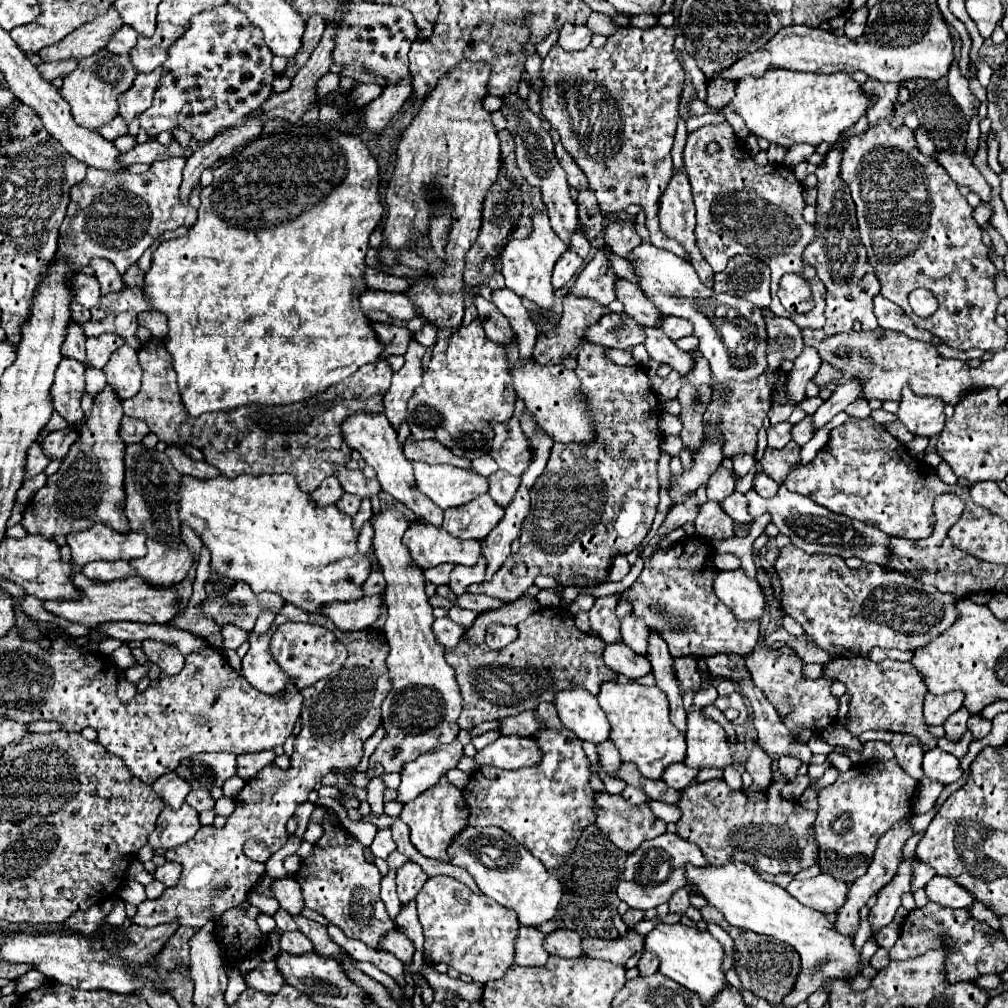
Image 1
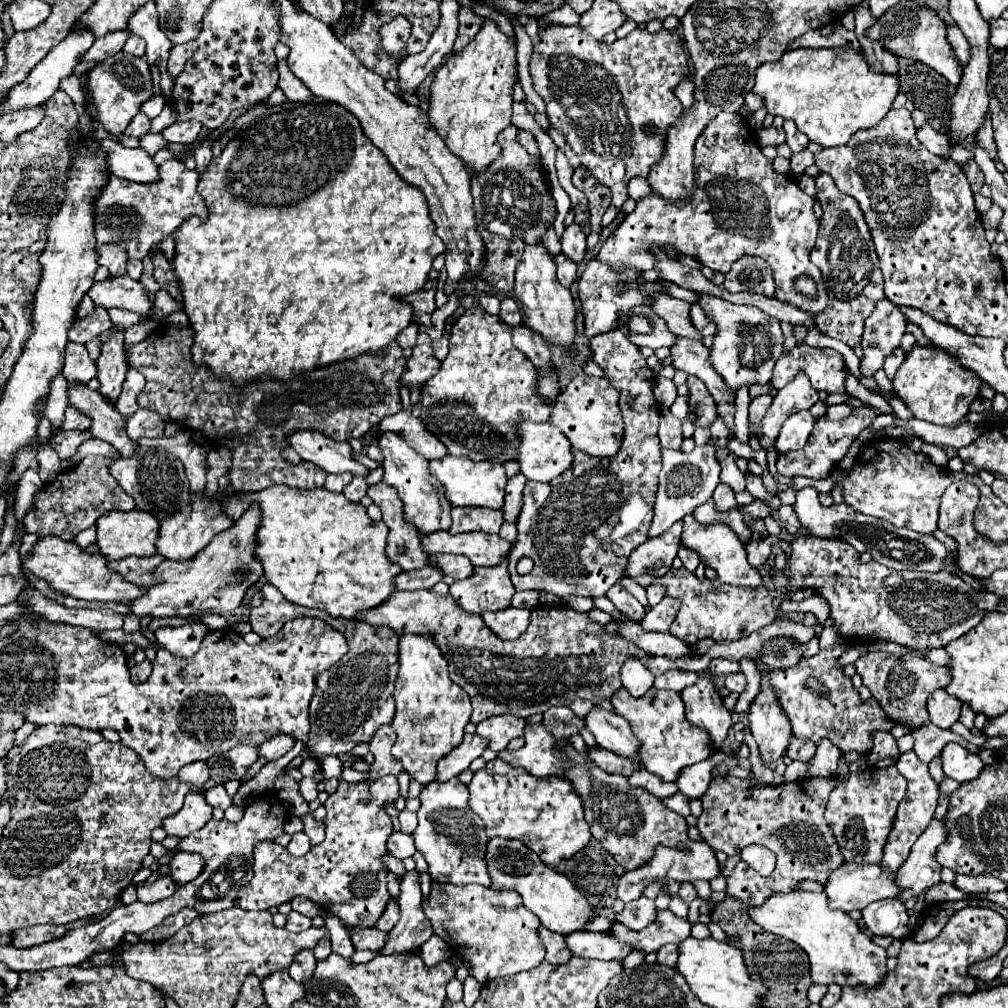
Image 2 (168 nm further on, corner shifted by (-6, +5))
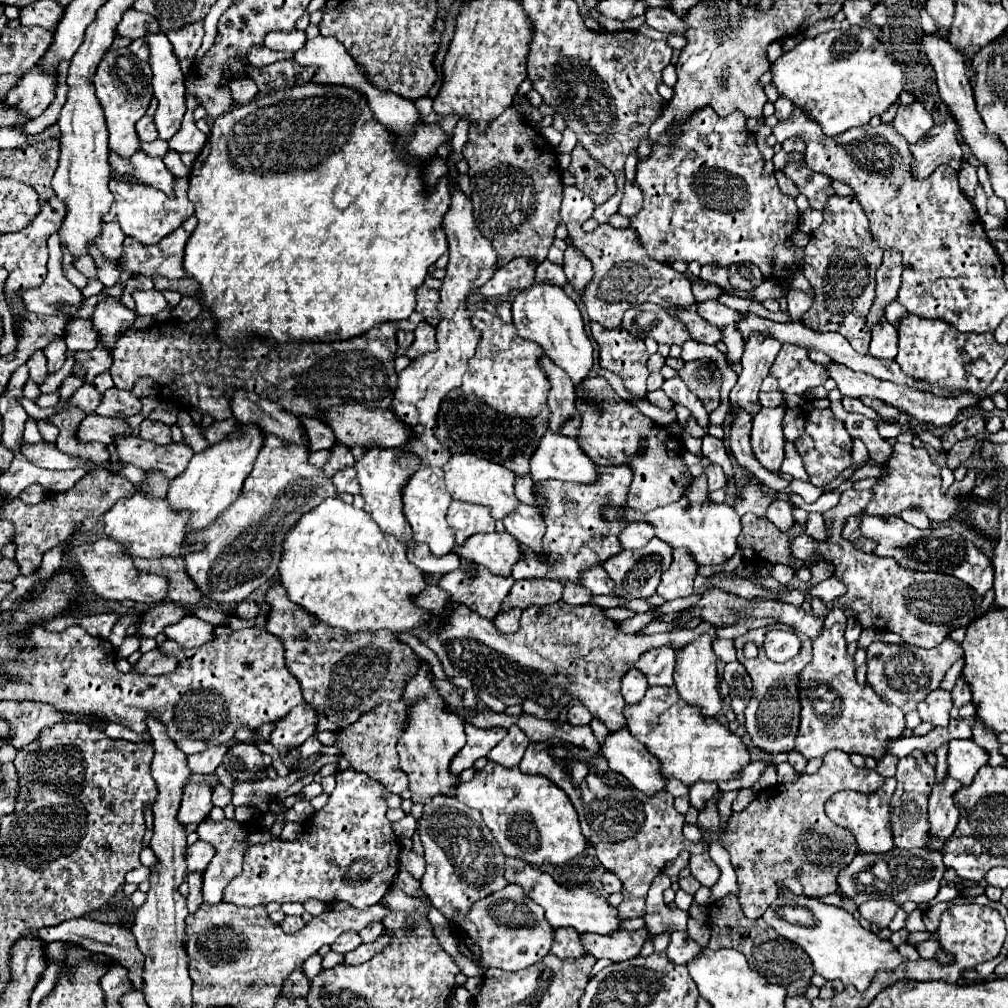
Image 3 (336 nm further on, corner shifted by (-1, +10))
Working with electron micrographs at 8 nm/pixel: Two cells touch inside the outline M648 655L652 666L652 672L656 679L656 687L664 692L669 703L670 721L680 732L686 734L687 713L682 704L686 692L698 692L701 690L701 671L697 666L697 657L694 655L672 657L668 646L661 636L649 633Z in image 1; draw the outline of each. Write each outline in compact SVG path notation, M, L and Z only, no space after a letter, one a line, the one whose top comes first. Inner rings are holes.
M649 633L648 648L649 661L656 679L656 687L660 688L668 699L670 721L680 732L686 734L687 713L684 711L683 696L679 692L679 687L677 687L677 680L673 677L673 657L662 637L653 633Z
M694 655L673 657L673 677L677 680L677 687L683 696L686 692L701 690L701 671L697 666L697 657Z

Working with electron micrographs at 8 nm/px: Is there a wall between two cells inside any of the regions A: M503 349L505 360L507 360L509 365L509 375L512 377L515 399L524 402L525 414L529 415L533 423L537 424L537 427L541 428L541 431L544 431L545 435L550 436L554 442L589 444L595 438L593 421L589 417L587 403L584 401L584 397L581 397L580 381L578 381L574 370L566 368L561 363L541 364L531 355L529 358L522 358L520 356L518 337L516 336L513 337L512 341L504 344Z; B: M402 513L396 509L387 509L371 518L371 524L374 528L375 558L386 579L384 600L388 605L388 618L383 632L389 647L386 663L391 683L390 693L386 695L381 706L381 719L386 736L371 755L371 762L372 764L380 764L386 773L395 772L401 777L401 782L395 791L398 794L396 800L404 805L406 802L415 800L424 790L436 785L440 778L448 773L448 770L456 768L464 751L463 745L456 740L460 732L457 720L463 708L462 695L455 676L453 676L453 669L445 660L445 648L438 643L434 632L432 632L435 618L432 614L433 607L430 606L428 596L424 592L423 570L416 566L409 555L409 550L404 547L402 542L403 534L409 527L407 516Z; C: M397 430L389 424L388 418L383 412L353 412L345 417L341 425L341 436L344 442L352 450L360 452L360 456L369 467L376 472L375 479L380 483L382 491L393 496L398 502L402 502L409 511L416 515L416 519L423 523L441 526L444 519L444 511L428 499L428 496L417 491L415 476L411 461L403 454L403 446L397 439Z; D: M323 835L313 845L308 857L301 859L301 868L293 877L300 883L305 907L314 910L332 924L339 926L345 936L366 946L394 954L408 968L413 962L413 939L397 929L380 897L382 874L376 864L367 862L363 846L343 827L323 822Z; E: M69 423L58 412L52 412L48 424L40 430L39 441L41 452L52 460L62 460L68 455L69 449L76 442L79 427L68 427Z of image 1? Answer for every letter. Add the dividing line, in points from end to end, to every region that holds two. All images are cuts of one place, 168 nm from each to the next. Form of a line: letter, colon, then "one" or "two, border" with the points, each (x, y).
A: one
B: two, border (455, 740), (433, 747), (411, 759), (400, 768), (398, 773)
C: one
D: two, border (396, 929), (390, 930), (382, 938), (382, 947)
E: two, border (67, 427), (53, 429), (39, 441)

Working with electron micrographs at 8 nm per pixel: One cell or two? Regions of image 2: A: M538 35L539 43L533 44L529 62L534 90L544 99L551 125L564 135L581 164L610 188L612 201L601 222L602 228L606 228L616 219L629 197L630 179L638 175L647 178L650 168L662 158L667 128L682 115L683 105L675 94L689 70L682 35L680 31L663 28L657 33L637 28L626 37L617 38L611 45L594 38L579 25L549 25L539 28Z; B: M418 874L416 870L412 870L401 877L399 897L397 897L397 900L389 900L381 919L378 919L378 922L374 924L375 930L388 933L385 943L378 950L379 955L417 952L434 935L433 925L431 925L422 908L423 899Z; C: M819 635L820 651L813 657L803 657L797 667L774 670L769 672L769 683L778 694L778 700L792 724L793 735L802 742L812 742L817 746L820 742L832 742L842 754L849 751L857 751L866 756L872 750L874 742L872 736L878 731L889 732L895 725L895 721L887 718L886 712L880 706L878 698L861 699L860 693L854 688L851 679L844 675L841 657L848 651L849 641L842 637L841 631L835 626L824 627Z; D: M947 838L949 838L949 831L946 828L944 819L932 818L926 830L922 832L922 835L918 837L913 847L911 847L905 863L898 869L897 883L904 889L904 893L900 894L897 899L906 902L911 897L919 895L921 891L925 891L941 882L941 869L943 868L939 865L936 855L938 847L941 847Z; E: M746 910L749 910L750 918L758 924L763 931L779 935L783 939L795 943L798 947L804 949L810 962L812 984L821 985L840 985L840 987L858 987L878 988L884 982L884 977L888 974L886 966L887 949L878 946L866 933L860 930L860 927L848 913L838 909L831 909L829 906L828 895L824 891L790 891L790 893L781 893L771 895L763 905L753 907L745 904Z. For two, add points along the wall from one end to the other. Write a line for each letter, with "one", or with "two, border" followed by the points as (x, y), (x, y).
A: one
B: two, border (397, 900), (396, 903), (399, 908), (398, 920), (388, 933)
C: one
D: one
E: one

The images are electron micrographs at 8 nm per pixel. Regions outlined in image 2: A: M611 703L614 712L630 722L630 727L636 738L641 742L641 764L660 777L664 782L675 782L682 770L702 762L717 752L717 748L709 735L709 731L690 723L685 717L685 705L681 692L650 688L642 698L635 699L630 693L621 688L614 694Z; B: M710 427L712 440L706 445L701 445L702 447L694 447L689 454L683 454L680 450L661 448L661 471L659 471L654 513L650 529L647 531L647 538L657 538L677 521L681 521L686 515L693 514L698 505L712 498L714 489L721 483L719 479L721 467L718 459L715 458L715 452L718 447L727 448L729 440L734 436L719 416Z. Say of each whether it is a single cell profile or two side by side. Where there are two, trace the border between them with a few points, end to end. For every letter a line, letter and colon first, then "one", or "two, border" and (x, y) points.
A: one
B: one

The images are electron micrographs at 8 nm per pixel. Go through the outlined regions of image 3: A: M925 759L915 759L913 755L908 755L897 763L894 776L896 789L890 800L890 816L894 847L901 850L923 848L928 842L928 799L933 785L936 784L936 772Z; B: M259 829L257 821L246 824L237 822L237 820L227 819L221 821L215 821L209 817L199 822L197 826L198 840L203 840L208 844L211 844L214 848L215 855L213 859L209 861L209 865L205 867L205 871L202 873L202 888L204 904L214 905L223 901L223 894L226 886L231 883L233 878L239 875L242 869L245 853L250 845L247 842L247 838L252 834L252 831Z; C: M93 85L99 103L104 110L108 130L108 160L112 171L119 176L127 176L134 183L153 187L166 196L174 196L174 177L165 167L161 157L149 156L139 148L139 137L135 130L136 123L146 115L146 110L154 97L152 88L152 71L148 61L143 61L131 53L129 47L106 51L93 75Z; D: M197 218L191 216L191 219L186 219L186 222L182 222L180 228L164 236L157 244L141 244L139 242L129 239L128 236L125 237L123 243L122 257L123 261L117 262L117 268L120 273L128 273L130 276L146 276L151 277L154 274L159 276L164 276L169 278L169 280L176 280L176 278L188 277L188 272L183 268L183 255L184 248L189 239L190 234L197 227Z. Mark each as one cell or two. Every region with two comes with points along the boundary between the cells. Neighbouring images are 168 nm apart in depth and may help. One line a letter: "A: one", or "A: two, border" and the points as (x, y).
A: one
B: one
C: two, border (138, 149), (126, 157), (110, 151)
D: one

